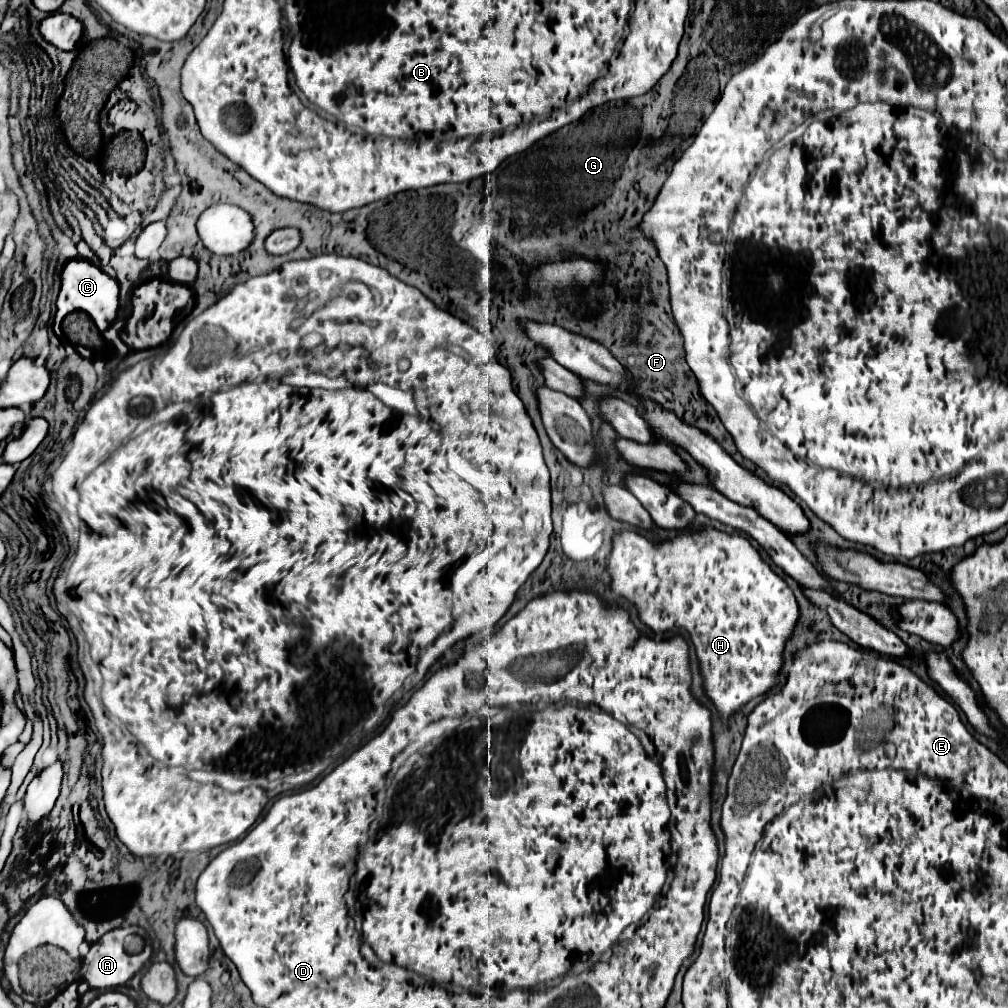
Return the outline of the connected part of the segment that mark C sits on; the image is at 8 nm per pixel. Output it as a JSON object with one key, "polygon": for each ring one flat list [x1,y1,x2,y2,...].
{"polygon":[[70,260,62,272,62,288,56,300,58,312,56,312,56,324,60,324,70,312,82,310,86,312,94,324,98,326,100,332,108,330,108,324,114,322,116,314,118,314,118,294,120,294,120,286,116,280,112,280,106,272,102,272,96,264,88,262,88,260]]}

